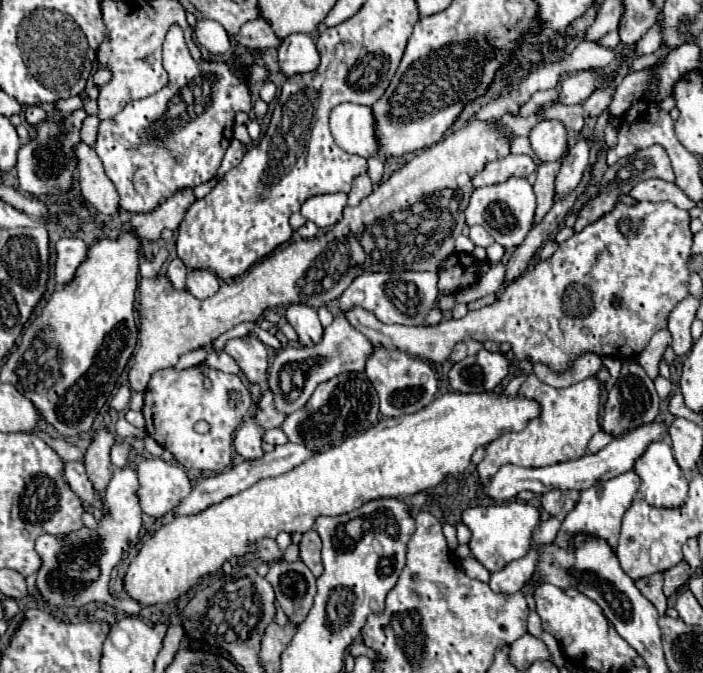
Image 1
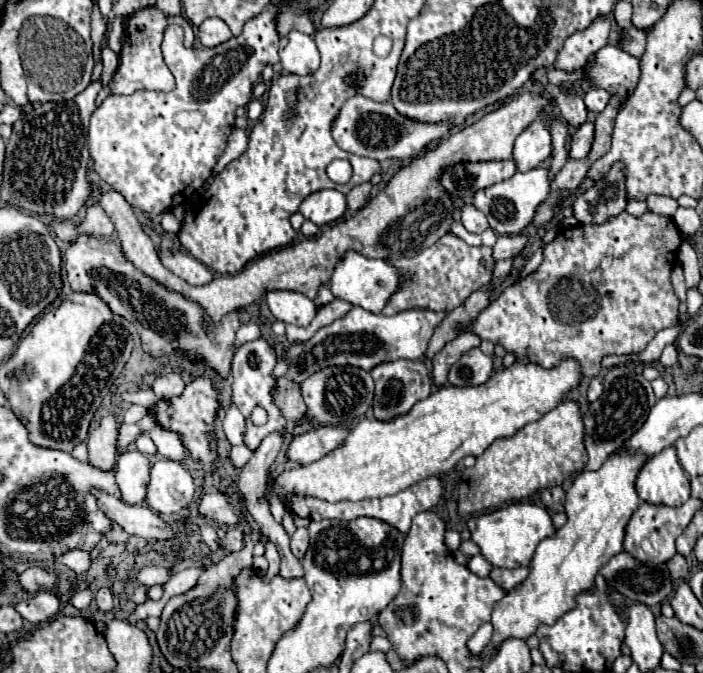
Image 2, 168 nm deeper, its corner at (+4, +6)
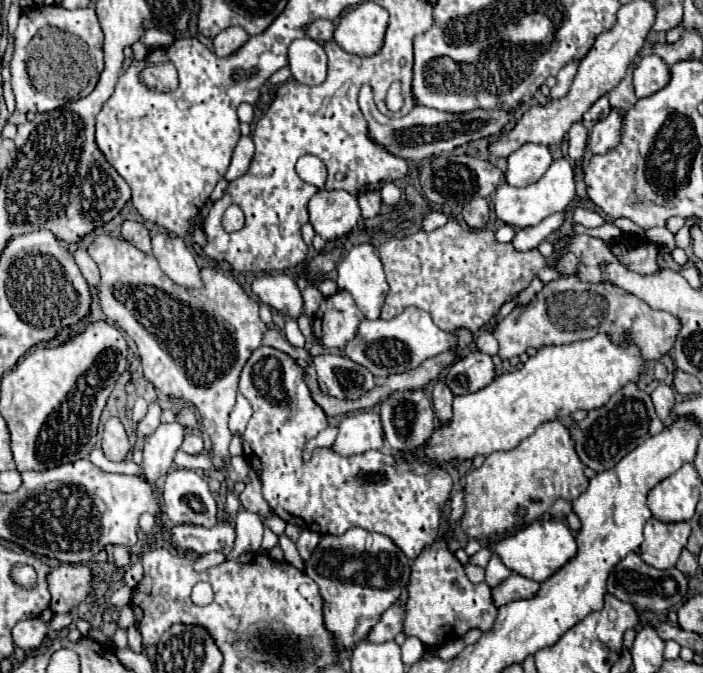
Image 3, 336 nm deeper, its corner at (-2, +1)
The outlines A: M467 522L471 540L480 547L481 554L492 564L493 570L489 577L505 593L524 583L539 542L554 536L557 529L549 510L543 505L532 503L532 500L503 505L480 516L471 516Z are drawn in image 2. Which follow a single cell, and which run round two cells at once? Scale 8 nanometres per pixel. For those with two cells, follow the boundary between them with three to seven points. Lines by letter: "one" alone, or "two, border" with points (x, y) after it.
A: two, border (493, 567), (511, 568), (528, 567)

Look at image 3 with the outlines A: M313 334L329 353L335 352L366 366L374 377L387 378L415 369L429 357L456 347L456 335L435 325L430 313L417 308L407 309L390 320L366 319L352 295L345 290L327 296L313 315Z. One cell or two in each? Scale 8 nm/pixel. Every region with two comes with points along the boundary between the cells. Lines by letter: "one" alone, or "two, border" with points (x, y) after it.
A: two, border (365, 318), (357, 326), (353, 337), (337, 352)

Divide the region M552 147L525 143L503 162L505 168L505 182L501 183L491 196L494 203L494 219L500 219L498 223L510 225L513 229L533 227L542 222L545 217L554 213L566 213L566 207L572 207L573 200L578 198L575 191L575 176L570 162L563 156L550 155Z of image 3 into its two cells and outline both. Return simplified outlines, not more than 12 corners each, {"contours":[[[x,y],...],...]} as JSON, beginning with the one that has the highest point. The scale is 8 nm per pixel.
{"contours":[[[525,143],[503,162],[505,183],[526,187],[550,167],[552,147]],[[554,157],[541,179],[491,196],[494,219],[513,229],[566,213],[578,198],[570,162]]]}

